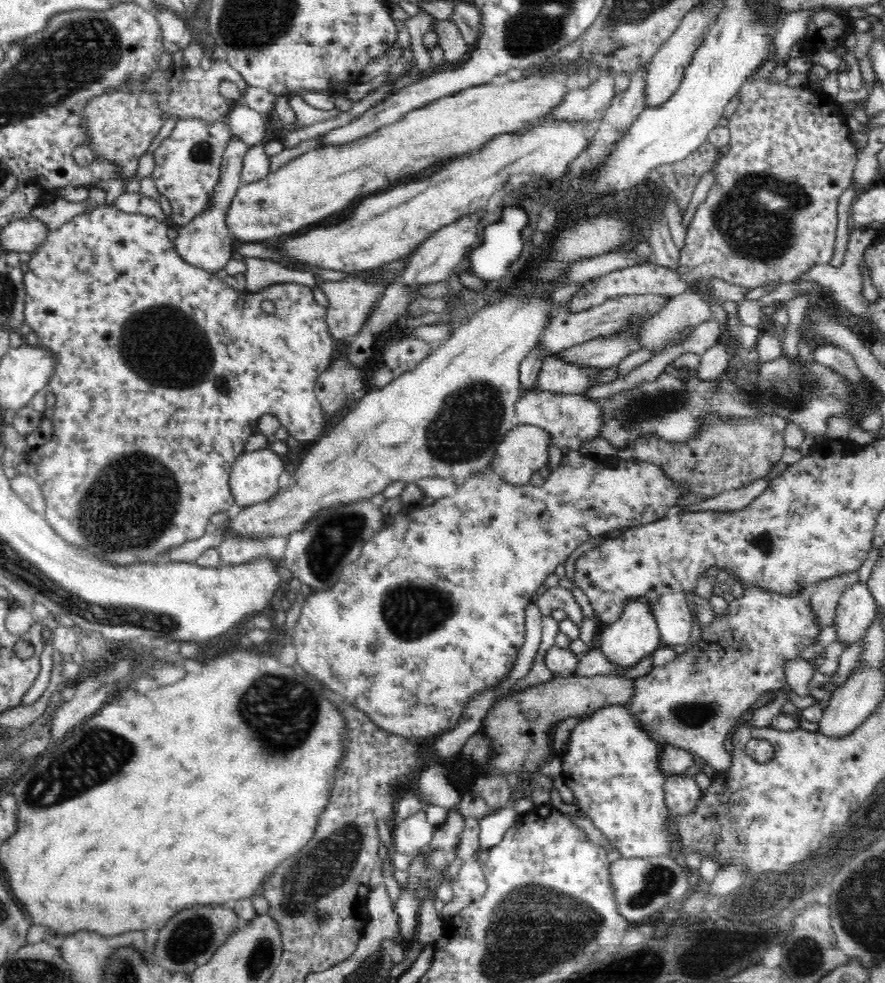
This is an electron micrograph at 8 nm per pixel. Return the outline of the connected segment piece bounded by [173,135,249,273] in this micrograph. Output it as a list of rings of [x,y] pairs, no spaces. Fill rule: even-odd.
[[[234,135],[228,141],[224,158],[222,158],[221,176],[210,192],[208,206],[196,214],[190,222],[182,226],[177,226],[173,234],[173,243],[177,253],[192,266],[207,270],[211,273],[217,273],[223,270],[228,261],[233,258],[232,252],[232,234],[226,227],[226,210],[230,206],[236,190],[242,185],[241,171],[243,168],[242,158],[246,154],[249,145],[244,143],[240,137]]]

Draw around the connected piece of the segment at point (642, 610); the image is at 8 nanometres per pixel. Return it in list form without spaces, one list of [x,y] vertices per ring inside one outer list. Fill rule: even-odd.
[[[642,600],[628,601],[620,618],[606,625],[599,632],[594,644],[618,669],[627,669],[664,646],[660,640],[660,629],[656,628],[656,617],[652,609],[648,609],[648,601]]]

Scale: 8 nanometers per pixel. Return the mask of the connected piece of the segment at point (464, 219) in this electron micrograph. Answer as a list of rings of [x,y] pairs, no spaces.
[[[478,210],[472,214],[460,216],[456,222],[442,226],[436,230],[430,238],[426,238],[419,246],[416,246],[404,259],[404,270],[399,280],[406,286],[418,286],[418,284],[436,284],[436,282],[448,281],[452,270],[463,262],[464,254],[469,252],[470,246],[478,241],[476,229],[478,221],[474,219]]]

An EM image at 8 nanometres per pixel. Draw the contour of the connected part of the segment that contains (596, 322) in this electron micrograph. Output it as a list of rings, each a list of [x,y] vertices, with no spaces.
[[[659,294],[620,295],[616,298],[608,298],[606,302],[590,307],[584,312],[576,312],[576,314],[571,314],[567,310],[558,308],[558,314],[554,316],[541,333],[541,339],[536,348],[530,351],[520,364],[520,387],[525,392],[534,389],[540,366],[542,366],[542,362],[548,354],[560,352],[560,350],[568,350],[568,348],[572,348],[576,344],[588,342],[588,340],[598,338],[598,336],[608,336],[608,334],[612,334],[612,330],[616,330],[617,327],[622,327],[626,324],[628,315],[657,314],[662,308],[665,308],[666,302],[670,298],[670,295]]]

